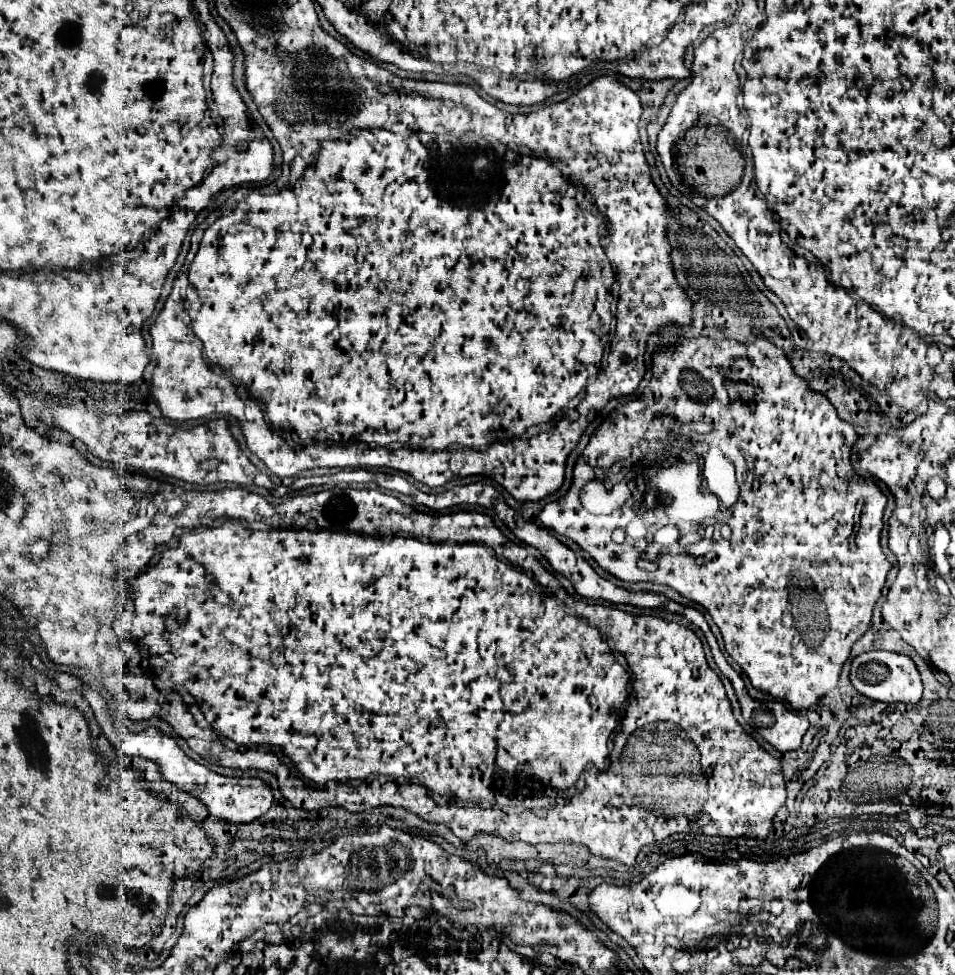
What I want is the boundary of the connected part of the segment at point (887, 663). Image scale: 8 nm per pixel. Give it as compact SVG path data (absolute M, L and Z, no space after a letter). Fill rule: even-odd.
M869 651L853 657L851 661L851 673L849 673L851 685L865 697L873 701L883 703L917 703L923 693L921 677L915 667L915 663L901 653L893 651Z

